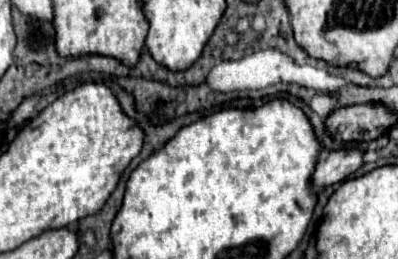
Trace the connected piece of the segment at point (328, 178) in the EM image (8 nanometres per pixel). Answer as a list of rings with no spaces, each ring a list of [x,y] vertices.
[[[344,147],[336,151],[324,153],[324,157],[318,161],[316,171],[312,175],[314,187],[334,185],[344,179],[348,179],[356,169],[362,167],[364,151],[358,147]]]

